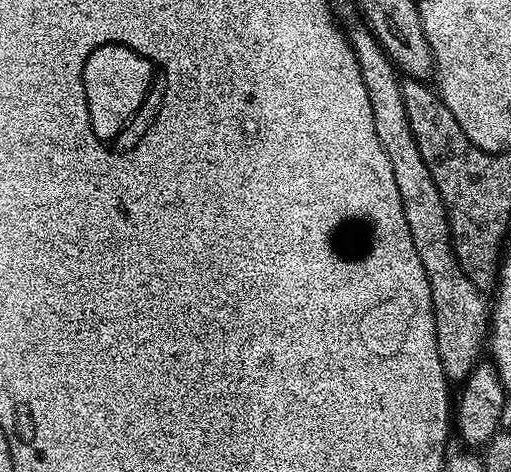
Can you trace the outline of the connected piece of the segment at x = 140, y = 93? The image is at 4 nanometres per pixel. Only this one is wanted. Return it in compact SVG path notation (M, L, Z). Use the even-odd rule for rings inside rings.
M103 44L86 58L84 89L94 134L111 142L132 123L154 83L152 61L124 44ZM153 72L153 76L152 76Z

